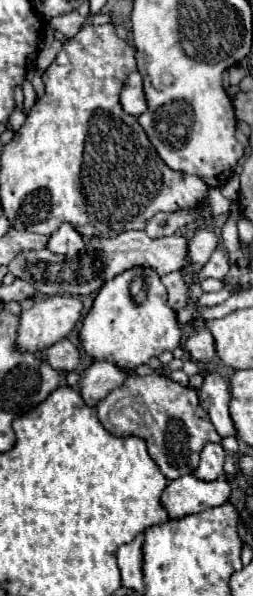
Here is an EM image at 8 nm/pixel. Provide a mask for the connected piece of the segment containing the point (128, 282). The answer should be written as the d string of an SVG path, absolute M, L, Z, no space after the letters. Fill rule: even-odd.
M130 269L116 275L112 281L106 281L98 291L92 309L82 321L80 329L80 343L86 355L92 361L110 361L116 367L126 369L132 373L140 365L148 365L152 357L160 357L164 351L174 351L180 345L182 329L176 319L176 311L166 301L166 289L160 281L160 275L154 269Z

